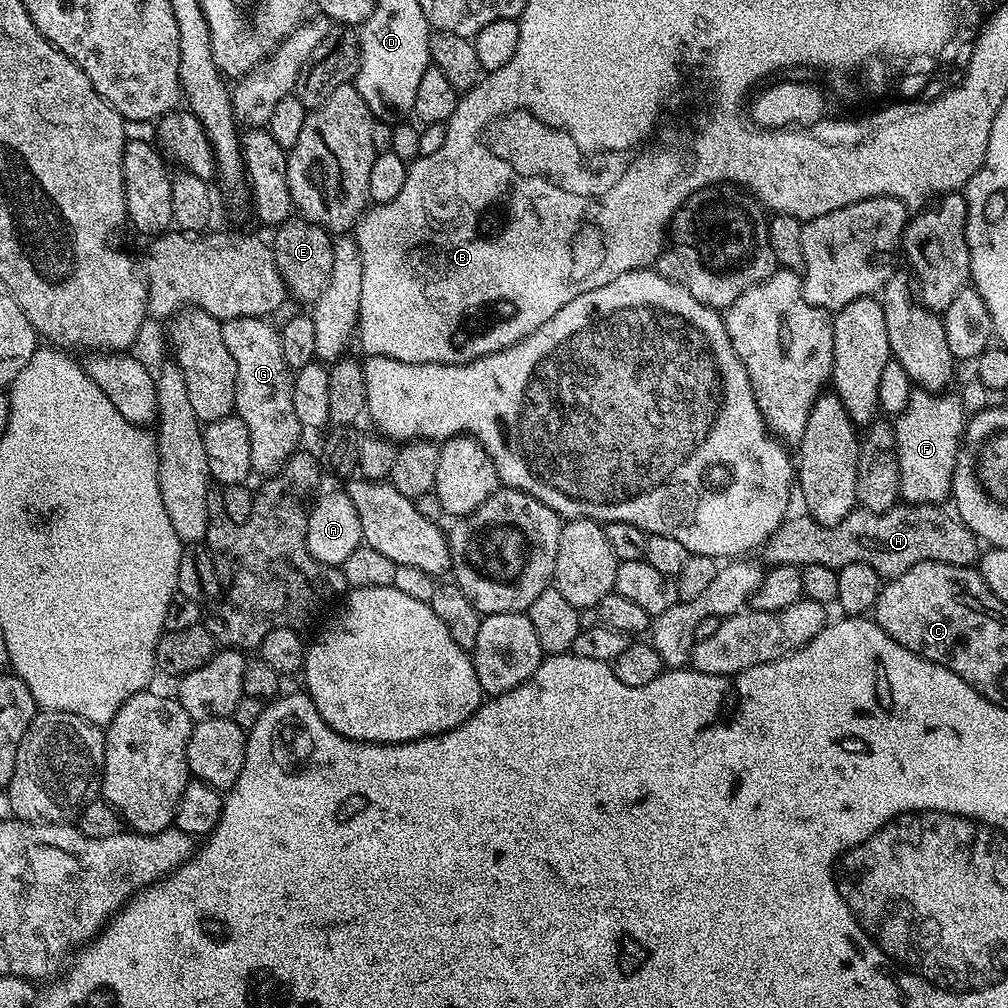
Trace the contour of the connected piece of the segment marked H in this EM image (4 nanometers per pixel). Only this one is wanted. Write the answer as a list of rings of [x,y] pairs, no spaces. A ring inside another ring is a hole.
[[[933,504],[897,506],[882,514],[854,510],[833,528],[822,526],[807,514],[789,515],[764,541],[762,560],[768,566],[821,564],[837,570],[862,562],[866,566],[874,566],[882,578],[906,574],[906,570],[918,566],[918,562],[975,565],[982,551],[976,533],[955,515],[947,516],[940,511],[944,510]]]

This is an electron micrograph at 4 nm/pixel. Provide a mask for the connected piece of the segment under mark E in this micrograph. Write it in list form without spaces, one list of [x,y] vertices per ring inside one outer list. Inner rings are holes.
[[[289,218],[275,229],[276,237],[270,240],[274,262],[293,301],[315,305],[316,299],[330,282],[330,270],[334,270],[334,240],[328,229],[311,224],[303,218]]]

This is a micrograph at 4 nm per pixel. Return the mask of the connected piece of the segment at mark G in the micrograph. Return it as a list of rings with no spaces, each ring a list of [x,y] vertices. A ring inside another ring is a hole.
[[[238,317],[222,323],[222,338],[226,338],[226,350],[230,350],[230,358],[234,358],[236,367],[236,407],[235,415],[250,430],[250,460],[252,471],[260,478],[275,476],[287,464],[288,459],[301,447],[300,433],[302,427],[294,410],[294,394],[292,393],[294,372],[288,367],[286,358],[282,358],[280,333],[267,319],[261,317]]]

